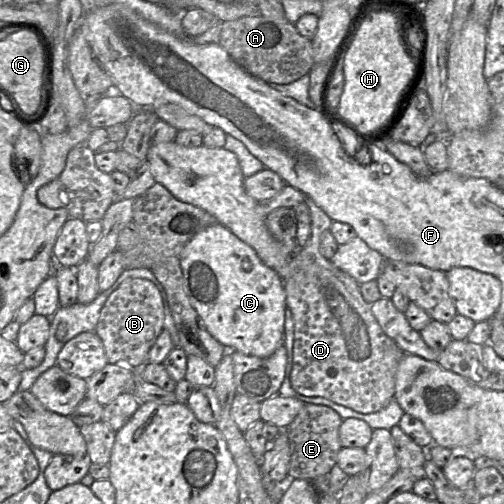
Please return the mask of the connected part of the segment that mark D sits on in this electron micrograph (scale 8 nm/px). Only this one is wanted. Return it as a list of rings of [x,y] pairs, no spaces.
[[[309,197],[305,198],[311,218],[311,236],[289,263],[289,277],[283,279],[286,305],[294,318],[293,365],[290,383],[294,391],[308,397],[323,397],[360,413],[382,409],[394,396],[398,364],[404,354],[388,337],[364,301],[360,285],[346,272],[334,266],[320,252],[321,235],[333,220]]]

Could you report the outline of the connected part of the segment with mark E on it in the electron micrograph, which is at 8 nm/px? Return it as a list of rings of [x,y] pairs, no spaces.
[[[312,403],[304,404],[293,421],[284,429],[291,443],[288,476],[294,479],[313,480],[330,472],[342,448],[339,441],[339,427],[342,420],[332,408]]]

